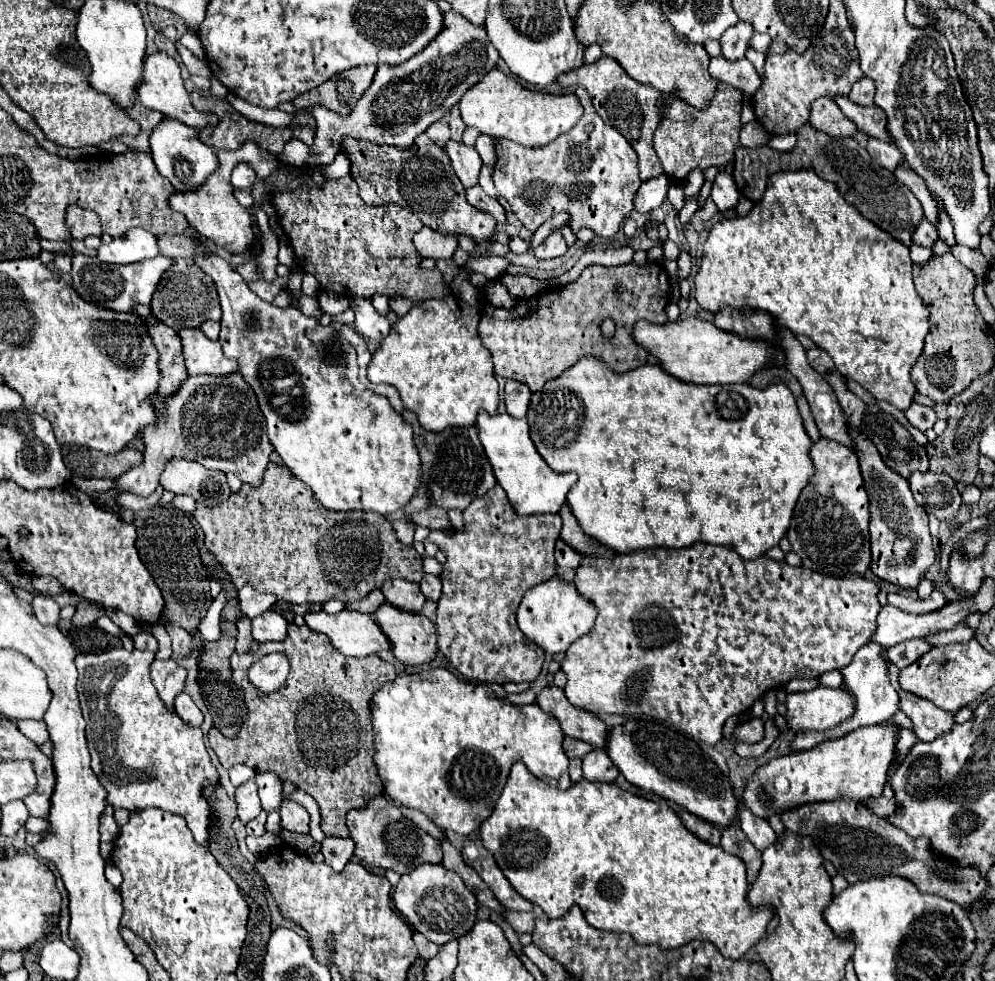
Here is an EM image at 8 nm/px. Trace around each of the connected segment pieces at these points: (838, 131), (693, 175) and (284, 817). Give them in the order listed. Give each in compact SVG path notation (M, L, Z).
M821 97L813 103L811 107L811 117L809 123L833 137L851 137L857 133L857 125L853 121L849 121L843 111L837 107L837 103L829 97Z
M695 167L693 171L689 171L687 173L687 177L685 177L685 195L689 195L689 197L693 197L699 189L701 189L701 185L703 185L703 171L699 169L699 167Z
M283 803L281 805L281 827L295 833L309 833L309 813L299 803Z

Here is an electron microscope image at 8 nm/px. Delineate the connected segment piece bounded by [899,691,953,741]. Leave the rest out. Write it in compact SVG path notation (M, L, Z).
M899 691L899 703L901 711L913 721L913 731L921 741L933 741L937 735L947 733L953 727L953 715L933 707L933 703L917 695Z

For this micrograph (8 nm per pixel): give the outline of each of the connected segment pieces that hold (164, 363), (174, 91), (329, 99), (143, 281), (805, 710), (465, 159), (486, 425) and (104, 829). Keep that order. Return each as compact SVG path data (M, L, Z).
M153 313L147 317L149 325L149 335L157 343L157 349L161 353L161 369L163 369L163 379L159 381L158 393L164 399L173 395L177 391L179 383L183 383L189 373L185 371L185 359L181 355L181 337L177 335L175 327L165 327L165 323L157 321Z
M153 53L145 59L145 71L143 71L143 83L137 91L137 97L139 101L147 107L147 109L155 109L159 113L163 113L165 117L171 117L171 119L177 119L193 129L205 129L205 127L215 127L219 123L217 115L213 113L201 113L197 111L193 105L191 105L191 99L189 99L189 93L185 91L183 87L183 79L181 79L181 71L179 71L179 65L165 53Z
M375 65L345 69L337 75L333 75L333 79L327 79L321 87L307 91L307 95L297 95L293 105L295 105L295 109L307 109L307 107L319 103L335 113L347 115L351 111L351 107L355 105L355 101L371 85L375 71L377 71Z
M73 253L73 287L75 291L101 307L113 309L113 311L131 311L137 303L149 305L153 291L157 291L157 283L161 281L161 275L173 267L173 259L165 255L157 255L157 259L147 259L141 263L131 263L131 265L109 265L101 263L97 257L87 257L81 253Z
M819 685L813 691L799 691L787 695L787 723L793 731L815 729L827 731L837 723L849 719L857 709L857 701L845 689L831 689Z
M449 141L445 145L445 151L447 151L451 165L455 169L455 175L459 177L463 187L477 185L477 177L479 177L479 171L483 167L483 161L481 161L479 153L475 151L475 147L467 147L463 143Z
M479 411L477 417L479 439L485 447L485 455L493 467L497 483L505 489L513 509L519 515L535 515L535 513L557 513L561 505L565 505L565 497L569 489L575 485L575 473L557 473L553 471L535 449L527 419L515 419L509 413L489 415L487 411Z
M107 805L103 815L101 815L101 827L99 827L99 833L101 833L101 841L105 843L113 843L113 839L117 839L121 827L117 825L115 817L113 817L113 811L115 807L113 805Z

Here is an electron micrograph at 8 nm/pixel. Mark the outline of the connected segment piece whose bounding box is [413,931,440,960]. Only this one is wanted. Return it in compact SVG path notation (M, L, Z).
M418 931L413 932L413 941L415 941L419 956L425 960L434 957L439 952L440 947L426 939Z

